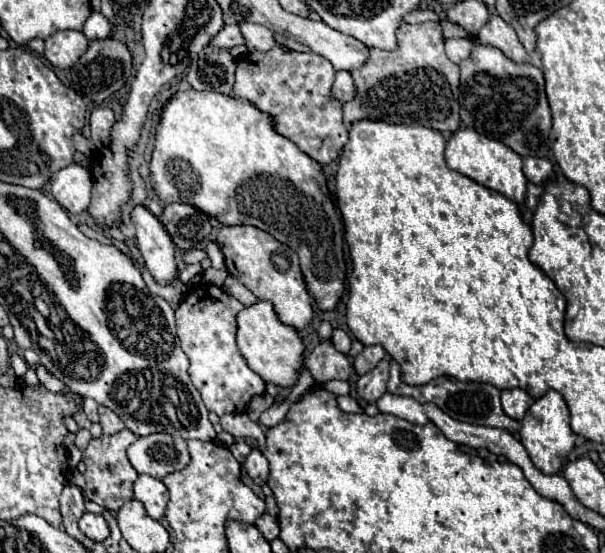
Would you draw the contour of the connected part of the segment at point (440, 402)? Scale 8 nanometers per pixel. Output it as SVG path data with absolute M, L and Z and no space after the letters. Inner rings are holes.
M396 361L390 363L390 381L388 381L388 393L392 395L408 395L418 403L434 403L438 405L444 413L448 413L452 419L456 421L464 421L464 423L472 423L472 425L488 425L488 427L500 427L506 429L510 433L520 429L520 423L516 419L510 419L502 407L500 407L500 389L496 389L494 385L488 383L462 383L458 379L452 377L440 377L434 379L426 385L420 387L412 387L400 381L400 367Z

